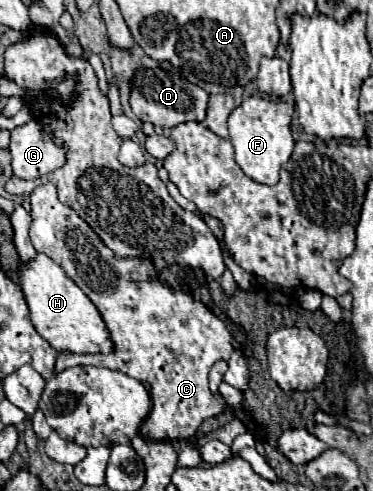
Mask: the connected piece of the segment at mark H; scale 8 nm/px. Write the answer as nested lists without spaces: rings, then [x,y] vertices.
[[[37,254],[35,260],[21,266],[21,288],[31,310],[31,322],[35,330],[59,352],[71,354],[109,354],[113,352],[113,340],[109,330],[95,308],[95,304],[83,294],[83,290],[67,278],[63,268],[45,254]]]

